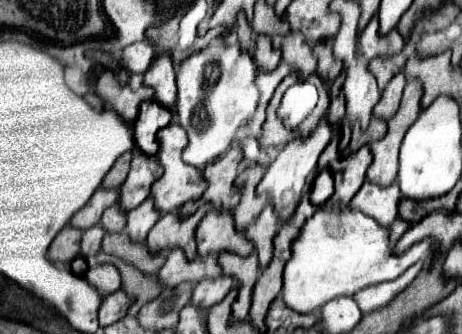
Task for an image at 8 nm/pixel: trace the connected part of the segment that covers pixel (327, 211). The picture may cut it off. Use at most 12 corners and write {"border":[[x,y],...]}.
{"border":[[321,208],[293,242],[281,298],[313,314],[395,280],[431,242],[395,256],[389,230]]}

